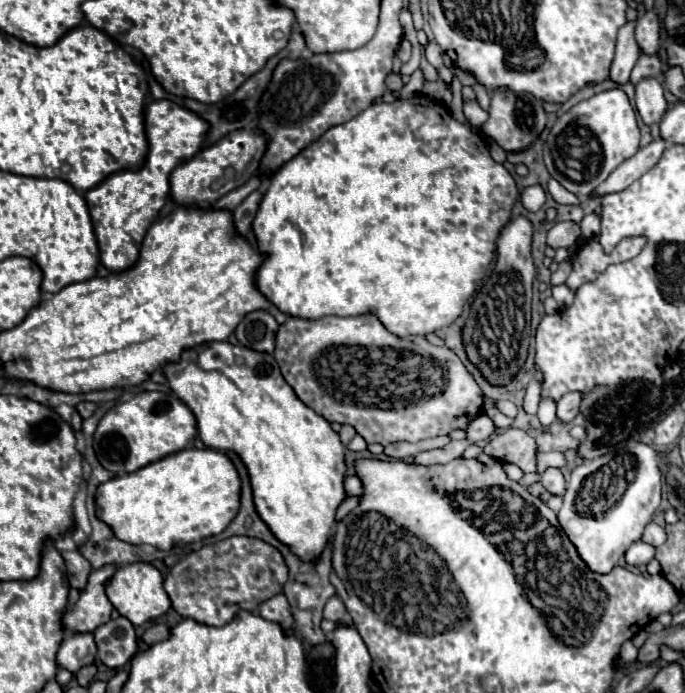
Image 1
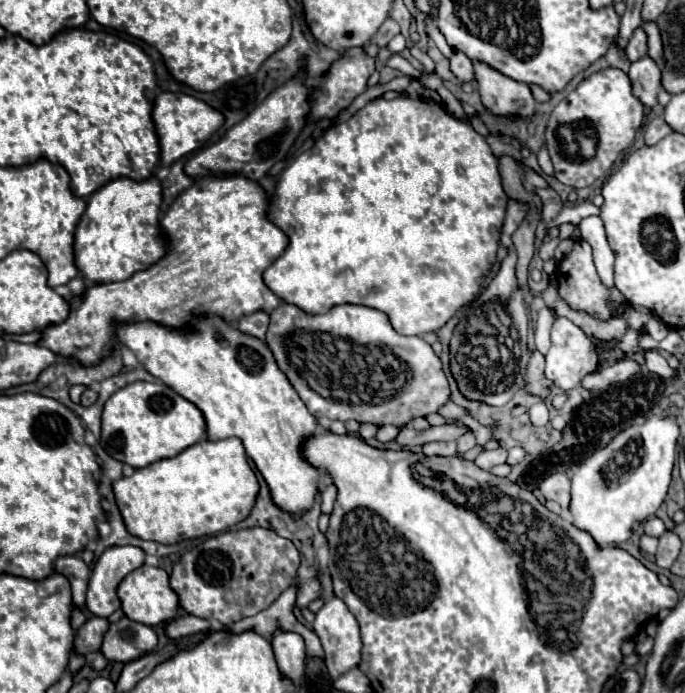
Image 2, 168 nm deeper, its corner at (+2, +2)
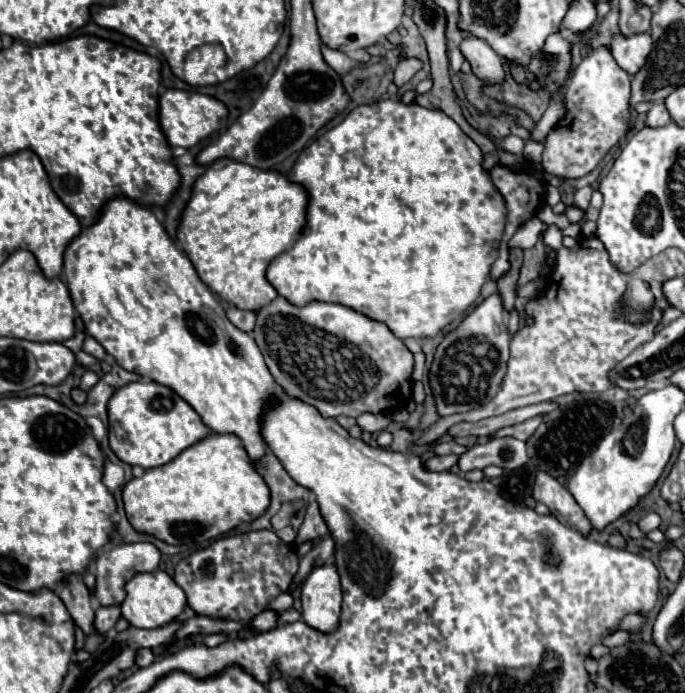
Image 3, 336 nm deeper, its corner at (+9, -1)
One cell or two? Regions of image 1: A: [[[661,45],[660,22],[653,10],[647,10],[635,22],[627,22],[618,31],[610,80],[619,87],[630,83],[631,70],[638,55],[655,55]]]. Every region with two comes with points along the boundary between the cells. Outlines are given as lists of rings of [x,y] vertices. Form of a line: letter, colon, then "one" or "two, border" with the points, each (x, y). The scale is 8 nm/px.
A: two, border (635, 21), (633, 36), (640, 53)

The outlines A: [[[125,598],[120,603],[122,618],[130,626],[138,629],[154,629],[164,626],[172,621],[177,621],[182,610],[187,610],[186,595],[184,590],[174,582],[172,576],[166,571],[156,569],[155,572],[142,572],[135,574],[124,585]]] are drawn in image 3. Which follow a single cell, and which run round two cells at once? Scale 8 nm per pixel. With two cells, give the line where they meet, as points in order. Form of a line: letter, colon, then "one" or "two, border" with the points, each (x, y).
A: one

